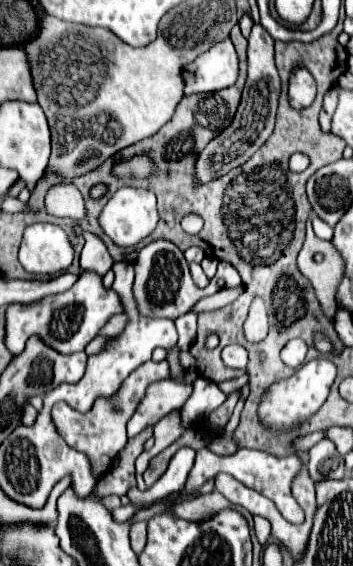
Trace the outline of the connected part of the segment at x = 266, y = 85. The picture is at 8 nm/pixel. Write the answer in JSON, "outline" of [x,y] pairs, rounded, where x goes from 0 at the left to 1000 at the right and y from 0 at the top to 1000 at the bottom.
{"outline":[[[720,46],[703,69],[703,141],[686,163],[680,187],[669,194],[657,219],[629,237],[618,237],[561,276],[555,311],[567,325],[589,325],[601,314],[618,314],[646,300],[680,293],[759,247],[759,240],[776,230],[793,155],[793,131],[776,110],[776,71],[742,46]]]}

